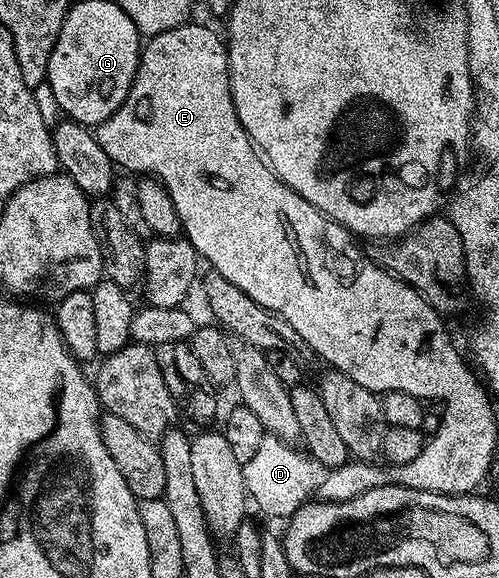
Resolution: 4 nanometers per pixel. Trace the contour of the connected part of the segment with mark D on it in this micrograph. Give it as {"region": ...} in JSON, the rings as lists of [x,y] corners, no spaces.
{"region":[[[265,435],[258,446],[258,452],[252,456],[250,463],[244,465],[245,494],[250,498],[251,504],[257,505],[268,517],[291,517],[316,492],[318,466],[307,452],[297,449],[289,442]]]}

